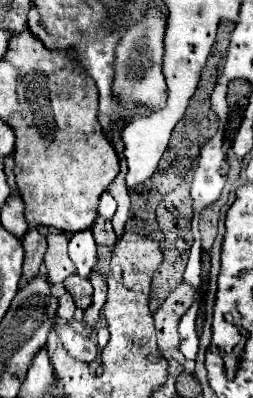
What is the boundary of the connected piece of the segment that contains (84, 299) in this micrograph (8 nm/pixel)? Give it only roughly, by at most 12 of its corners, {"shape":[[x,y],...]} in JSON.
{"shape":[[72,274],[64,288],[72,294],[78,308],[90,306],[90,280]]}

